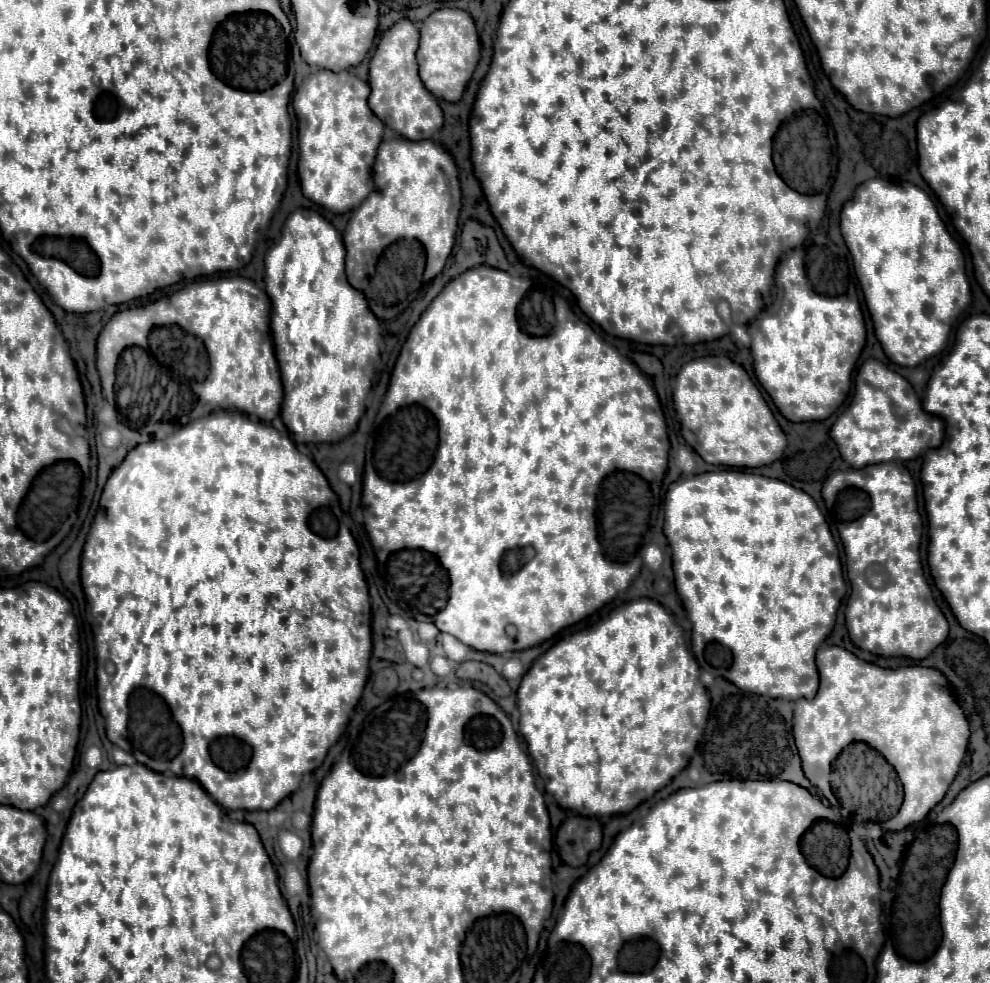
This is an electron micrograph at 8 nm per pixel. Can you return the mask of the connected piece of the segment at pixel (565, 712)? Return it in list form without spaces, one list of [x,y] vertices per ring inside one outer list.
[[[648,598],[623,603],[597,622],[596,627],[578,631],[556,642],[554,647],[550,647],[540,659],[532,663],[528,673],[522,677],[522,683],[516,695],[518,695],[518,709],[520,709],[520,733],[528,745],[528,753],[536,763],[538,775],[544,781],[546,791],[554,795],[560,807],[572,809],[586,817],[630,813],[642,801],[650,799],[658,789],[666,787],[690,763],[690,757],[704,733],[708,713],[710,713],[710,697],[706,693],[706,687],[700,681],[698,663],[688,647],[688,641],[684,639],[682,629],[674,623],[674,617],[658,601]]]

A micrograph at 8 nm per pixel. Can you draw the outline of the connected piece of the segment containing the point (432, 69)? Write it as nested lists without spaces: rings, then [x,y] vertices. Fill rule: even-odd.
[[[440,9],[428,15],[420,23],[420,49],[418,49],[418,65],[420,79],[432,91],[434,97],[444,101],[460,101],[472,73],[480,61],[480,39],[474,25],[474,19],[468,11],[462,9]]]

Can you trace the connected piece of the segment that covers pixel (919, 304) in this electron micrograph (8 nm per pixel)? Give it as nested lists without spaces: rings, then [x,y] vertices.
[[[868,179],[856,189],[854,197],[844,203],[844,209],[840,213],[840,229],[852,253],[856,277],[862,285],[866,305],[874,321],[876,337],[890,361],[906,367],[916,367],[926,357],[938,355],[946,347],[950,329],[970,303],[972,293],[966,277],[964,251],[946,229],[930,195],[908,181],[904,181],[900,189],[886,179]]]

